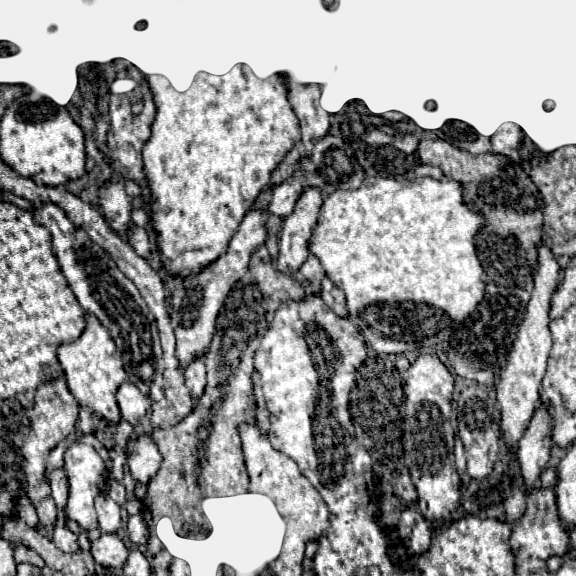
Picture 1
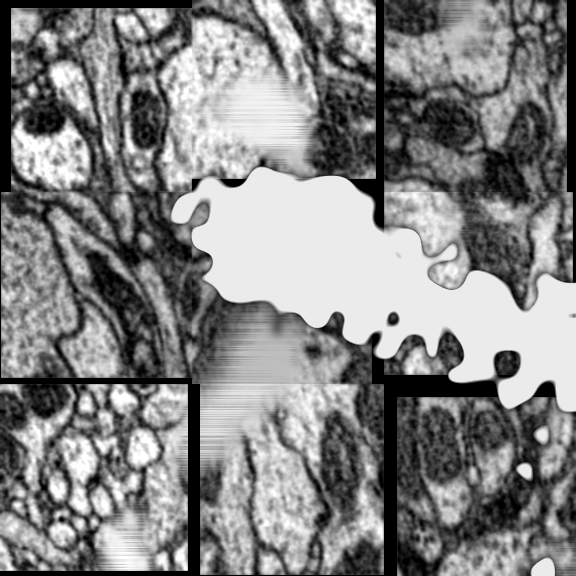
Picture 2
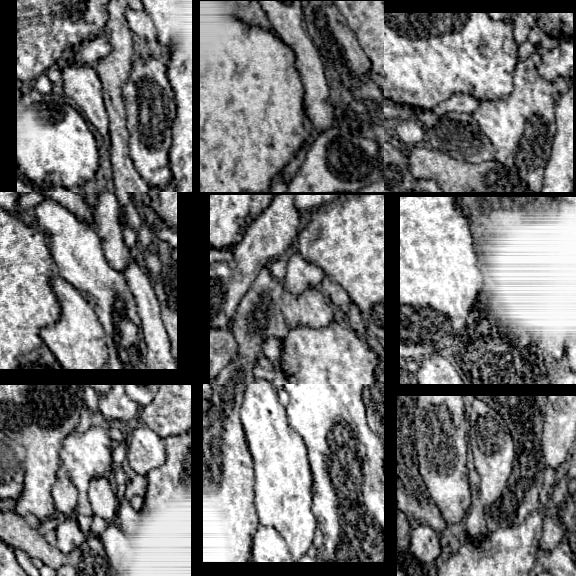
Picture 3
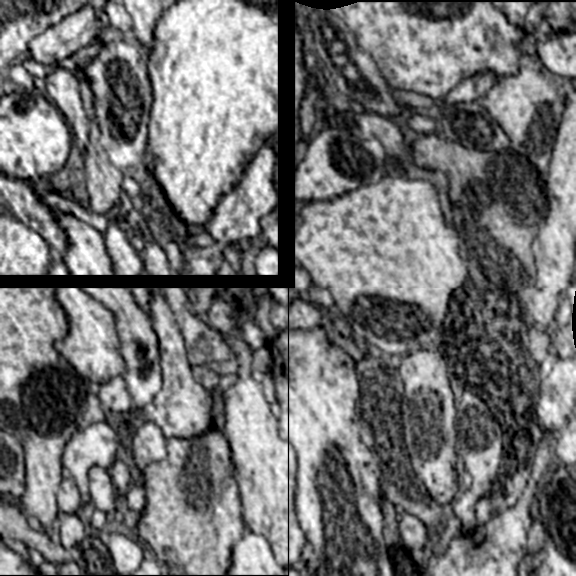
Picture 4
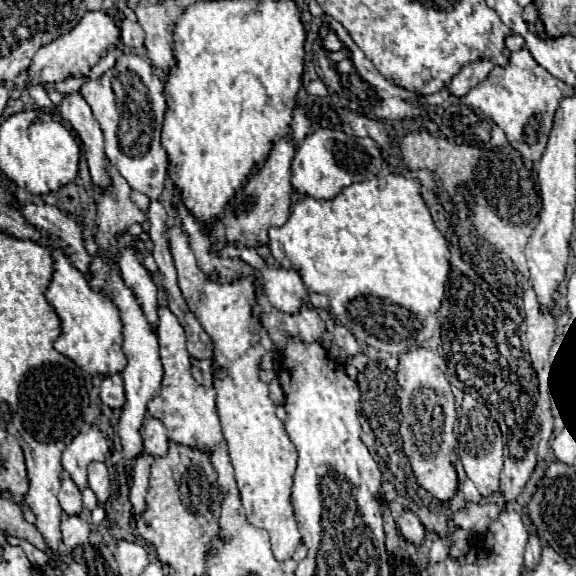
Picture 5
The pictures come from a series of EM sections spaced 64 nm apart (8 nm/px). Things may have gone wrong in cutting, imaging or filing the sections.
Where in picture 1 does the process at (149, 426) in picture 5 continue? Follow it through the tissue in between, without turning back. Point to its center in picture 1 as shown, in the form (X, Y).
(147, 459)

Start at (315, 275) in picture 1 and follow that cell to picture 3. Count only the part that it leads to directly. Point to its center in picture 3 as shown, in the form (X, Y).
(339, 296)

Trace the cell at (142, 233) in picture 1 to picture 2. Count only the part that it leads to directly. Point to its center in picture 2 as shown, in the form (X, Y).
(145, 242)

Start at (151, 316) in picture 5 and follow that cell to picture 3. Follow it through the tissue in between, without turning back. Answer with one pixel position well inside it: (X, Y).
(108, 226)

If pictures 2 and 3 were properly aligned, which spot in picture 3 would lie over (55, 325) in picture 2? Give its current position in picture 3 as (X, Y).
(38, 316)

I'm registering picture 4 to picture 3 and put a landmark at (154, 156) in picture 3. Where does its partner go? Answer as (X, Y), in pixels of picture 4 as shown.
(127, 143)

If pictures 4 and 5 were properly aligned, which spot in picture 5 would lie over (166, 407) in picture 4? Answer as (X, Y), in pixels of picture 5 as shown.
(166, 408)

